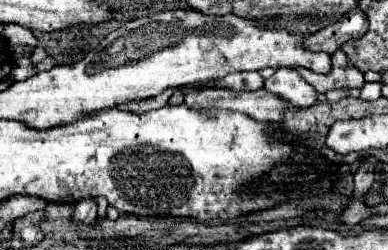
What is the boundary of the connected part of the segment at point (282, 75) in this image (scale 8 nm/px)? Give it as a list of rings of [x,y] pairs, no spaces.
[[[278,68],[270,78],[264,80],[264,90],[300,108],[314,104],[318,98],[318,92],[292,68]]]

